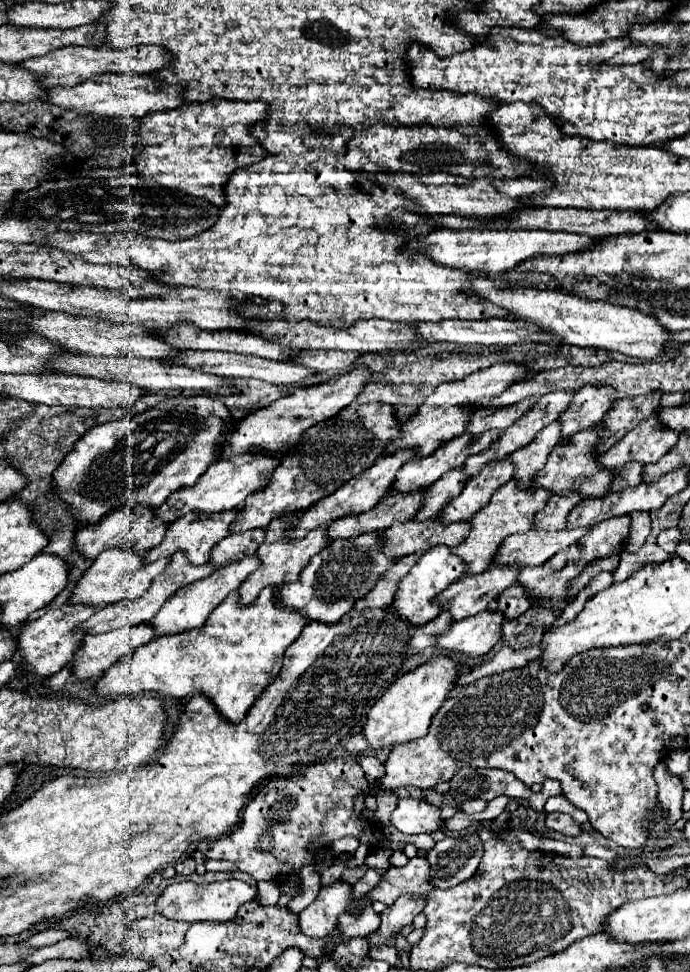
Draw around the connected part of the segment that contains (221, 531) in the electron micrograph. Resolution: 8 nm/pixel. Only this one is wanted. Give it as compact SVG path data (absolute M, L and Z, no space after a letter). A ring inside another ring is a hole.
M226 510L224 514L214 514L214 518L198 518L198 514L186 514L186 518L178 518L178 522L172 522L172 524L166 528L164 540L162 540L158 546L154 546L154 548L146 554L144 562L154 562L154 560L164 558L164 556L168 558L168 556L172 556L174 552L182 550L182 552L186 554L186 558L188 558L190 564L194 564L194 566L206 564L206 562L210 560L210 550L212 550L222 538L226 538L226 536L230 534L228 528L230 528L230 524L234 522L234 518L236 518L236 510Z

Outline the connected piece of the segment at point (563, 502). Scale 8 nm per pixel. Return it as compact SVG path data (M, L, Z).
M578 494L568 496L550 496L546 506L534 516L534 528L536 530L562 530L566 526L566 514L572 510L572 506L578 504Z

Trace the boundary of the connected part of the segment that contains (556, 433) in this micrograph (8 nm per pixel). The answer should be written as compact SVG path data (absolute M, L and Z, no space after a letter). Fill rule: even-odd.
M554 422L542 428L534 438L534 442L530 442L522 450L516 450L514 454L508 456L510 462L514 464L514 480L520 488L526 486L526 482L530 482L530 478L538 470L542 470L550 450L558 444L558 438L560 438L560 426L558 422Z

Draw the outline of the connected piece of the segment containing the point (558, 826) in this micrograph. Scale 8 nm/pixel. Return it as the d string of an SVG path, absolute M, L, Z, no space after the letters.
M554 812L554 814L548 814L546 816L546 826L554 832L560 832L564 836L580 836L582 834L582 826L576 824L568 814L560 814L560 812Z

